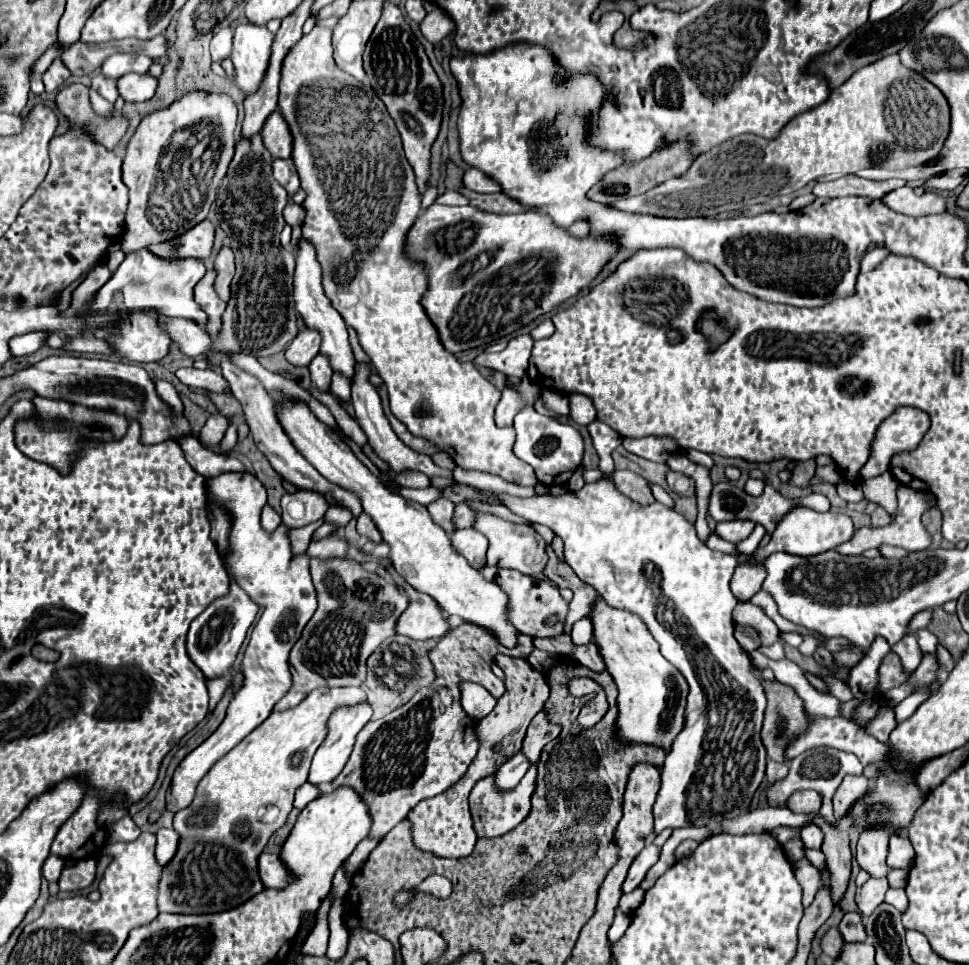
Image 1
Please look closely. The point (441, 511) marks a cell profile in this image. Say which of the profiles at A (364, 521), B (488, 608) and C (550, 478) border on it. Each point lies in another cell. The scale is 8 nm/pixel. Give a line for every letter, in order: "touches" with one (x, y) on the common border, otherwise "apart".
A: apart
B: touches (436, 522)
C: apart

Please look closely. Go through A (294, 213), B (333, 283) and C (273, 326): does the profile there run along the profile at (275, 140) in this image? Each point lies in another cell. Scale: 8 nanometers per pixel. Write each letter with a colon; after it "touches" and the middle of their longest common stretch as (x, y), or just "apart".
A: apart
B: touches (289, 130)
C: touches (265, 146)

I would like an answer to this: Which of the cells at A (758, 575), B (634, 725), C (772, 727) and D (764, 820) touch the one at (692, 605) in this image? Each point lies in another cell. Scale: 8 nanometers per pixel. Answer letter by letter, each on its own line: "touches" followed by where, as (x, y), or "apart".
A: touches (730, 587)
B: touches (661, 655)
C: touches (764, 709)
D: touches (731, 817)

